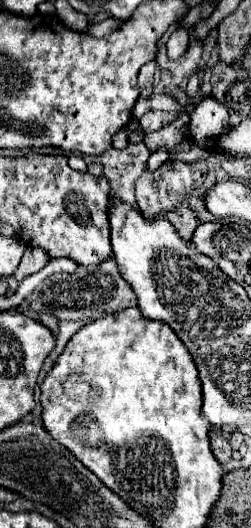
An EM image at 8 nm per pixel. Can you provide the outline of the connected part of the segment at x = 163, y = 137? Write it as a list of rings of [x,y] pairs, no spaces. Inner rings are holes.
[[[180,114],[174,122],[166,124],[164,128],[156,130],[156,132],[148,132],[144,136],[144,144],[148,144],[150,152],[156,152],[158,148],[166,148],[172,150],[178,142],[182,142],[186,138],[186,126],[188,126],[188,114]]]

